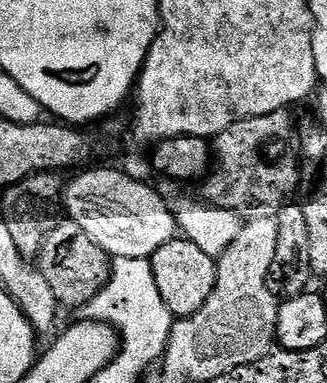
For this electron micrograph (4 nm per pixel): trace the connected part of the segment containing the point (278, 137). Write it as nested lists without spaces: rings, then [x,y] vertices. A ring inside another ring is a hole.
[[[290,110],[269,113],[265,117],[253,117],[245,121],[237,121],[229,125],[220,135],[213,139],[213,170],[202,180],[202,198],[212,207],[231,211],[244,221],[252,219],[270,219],[278,216],[284,207],[288,206],[291,194],[299,191],[301,178],[301,156],[297,146],[297,126],[291,120]]]

